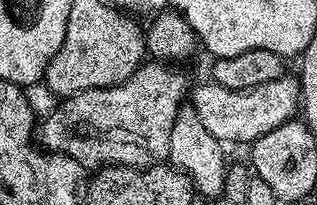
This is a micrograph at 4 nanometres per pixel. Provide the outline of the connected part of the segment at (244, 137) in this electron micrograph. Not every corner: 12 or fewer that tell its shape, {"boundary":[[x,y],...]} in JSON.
{"boundary":[[292,74],[251,90],[212,82],[191,92],[207,131],[226,145],[294,119]]}

